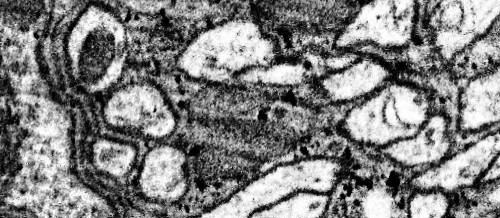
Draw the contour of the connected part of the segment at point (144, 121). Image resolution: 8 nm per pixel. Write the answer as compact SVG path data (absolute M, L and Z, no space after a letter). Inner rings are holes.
M134 82L114 90L102 108L102 116L110 128L122 130L122 132L134 132L134 134L138 132L138 136L150 138L150 140L164 140L176 128L176 116L170 104L164 100L164 94L160 92L160 88L148 82Z

